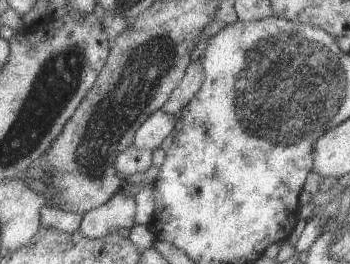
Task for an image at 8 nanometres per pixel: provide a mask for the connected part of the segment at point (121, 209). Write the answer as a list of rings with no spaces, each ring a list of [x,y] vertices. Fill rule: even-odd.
[[[117,191],[103,206],[82,215],[79,231],[87,238],[101,238],[118,229],[131,229],[136,223],[135,213],[136,198]]]

